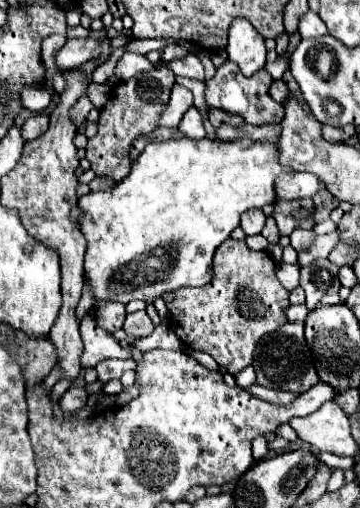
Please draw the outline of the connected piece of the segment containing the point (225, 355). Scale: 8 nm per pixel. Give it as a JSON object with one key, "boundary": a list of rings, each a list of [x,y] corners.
{"boundary":[[[226,239],[214,255],[214,279],[206,287],[182,287],[162,295],[170,313],[172,331],[188,347],[212,355],[220,367],[224,367],[232,375],[238,375],[244,367],[252,365],[254,347],[258,339],[266,333],[274,333],[288,321],[286,319],[286,309],[290,307],[288,291],[278,281],[274,269],[276,265],[266,251],[252,251],[248,249],[246,241]]]}

